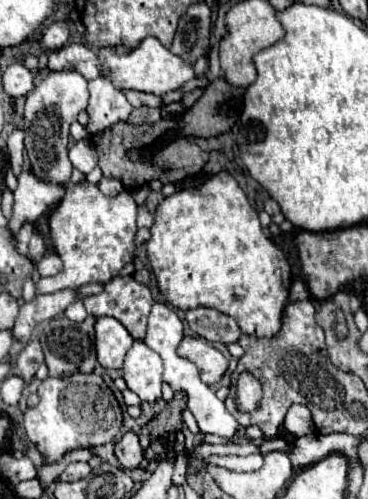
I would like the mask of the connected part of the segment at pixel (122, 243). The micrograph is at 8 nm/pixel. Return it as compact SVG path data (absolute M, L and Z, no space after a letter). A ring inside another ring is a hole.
M88 181L80 185L68 183L66 197L50 215L50 235L64 263L64 271L52 277L40 277L36 283L36 293L56 293L60 289L78 289L86 283L108 283L114 279L136 253L136 209L138 205L128 191L122 191L116 197L106 197Z

